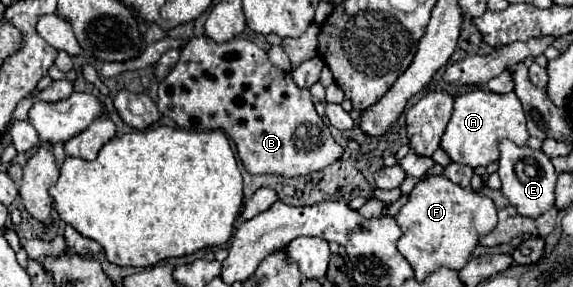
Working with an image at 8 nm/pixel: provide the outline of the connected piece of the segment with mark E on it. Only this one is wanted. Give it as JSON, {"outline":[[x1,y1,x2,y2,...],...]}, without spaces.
{"outline":[[501,141,499,145,501,157,499,157,499,177,501,177,501,191,509,199,509,203,517,209,523,217,539,217,545,211,549,211,555,205,555,181,557,173,553,169,551,159,541,149,531,147,517,147,511,141]]}

